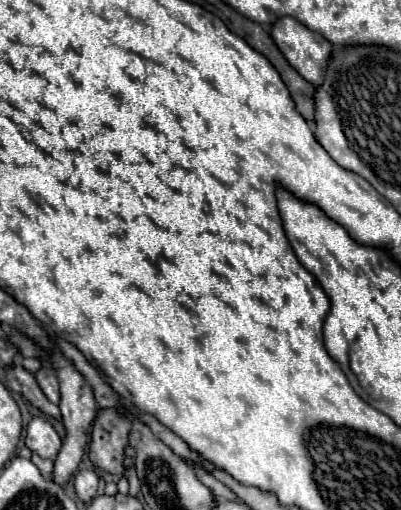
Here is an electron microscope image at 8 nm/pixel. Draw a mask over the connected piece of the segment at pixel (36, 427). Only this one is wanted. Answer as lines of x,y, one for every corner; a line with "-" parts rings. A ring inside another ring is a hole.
40,416
30,420
24,442
32,452
40,454
42,458
56,458
62,448
62,440
52,428
52,424

